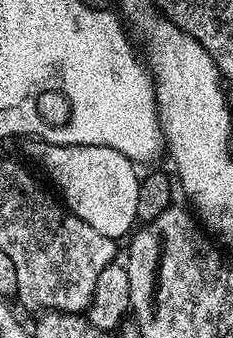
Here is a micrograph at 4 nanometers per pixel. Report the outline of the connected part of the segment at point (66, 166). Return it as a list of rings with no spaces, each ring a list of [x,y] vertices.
[[[35,140],[31,154],[51,177],[50,185],[57,191],[64,206],[76,214],[89,228],[116,240],[126,239],[137,226],[137,188],[141,177],[136,163],[121,156],[117,148],[104,146],[58,146]]]

